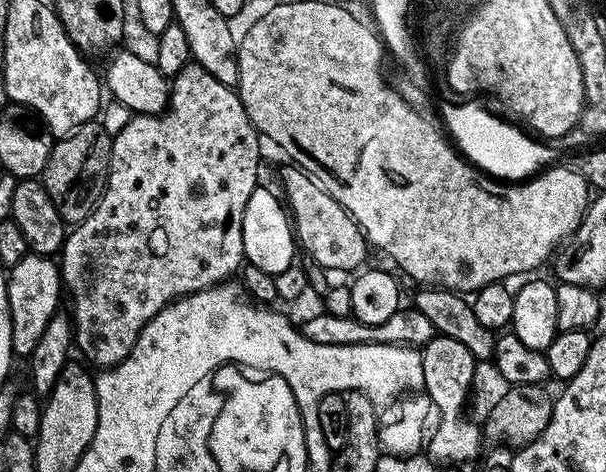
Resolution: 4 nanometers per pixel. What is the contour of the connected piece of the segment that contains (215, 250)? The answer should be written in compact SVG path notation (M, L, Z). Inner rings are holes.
M193 60L178 72L170 82L170 97L168 109L162 114L137 114L114 135L112 139L112 159L108 169L108 184L104 188L104 195L100 202L86 216L86 220L75 227L76 230L64 239L64 249L58 255L60 277L65 291L72 293L72 310L70 317L74 327L74 346L81 350L96 368L107 368L118 365L134 348L142 328L156 313L175 302L178 298L185 298L187 294L193 294L204 290L207 286L219 286L232 273L241 269L245 261L244 245L242 244L242 216L246 212L246 200L250 200L250 192L254 192L258 185L256 177L260 174L260 142L261 135L256 126L246 116L246 108L242 104L239 93L233 87L222 84L222 80L214 80L206 68L202 68Z

